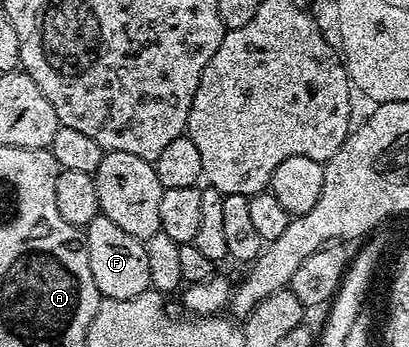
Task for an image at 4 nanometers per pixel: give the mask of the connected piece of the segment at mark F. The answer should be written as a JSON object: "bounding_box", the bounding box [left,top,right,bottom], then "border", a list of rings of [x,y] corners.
{"bounding_box":[83,215,150,299],"border":[[[97,215],[86,226],[83,239],[88,247],[90,275],[94,275],[94,283],[98,287],[101,298],[134,299],[138,295],[149,292],[150,263],[146,259],[145,242],[122,231],[118,223],[110,223],[110,219],[102,215]]]}

